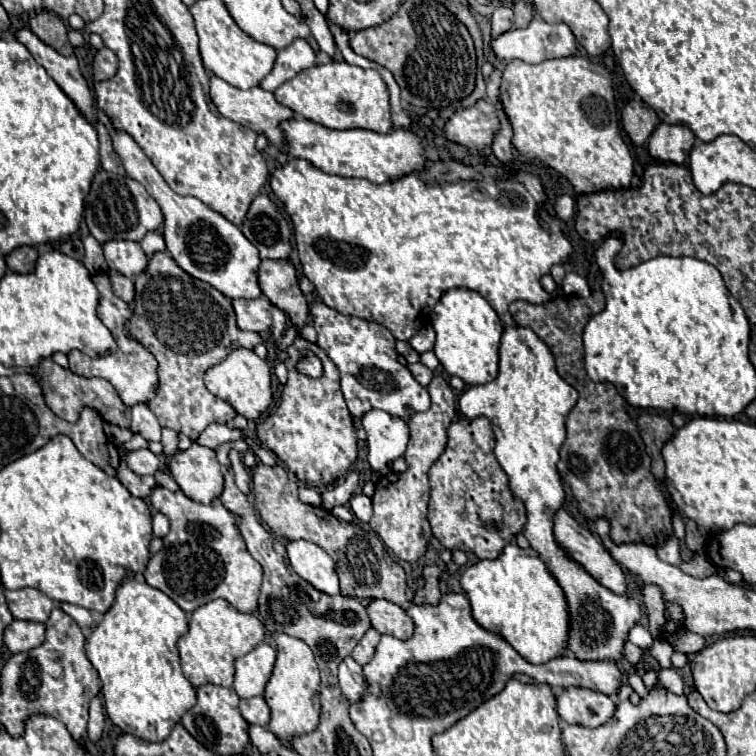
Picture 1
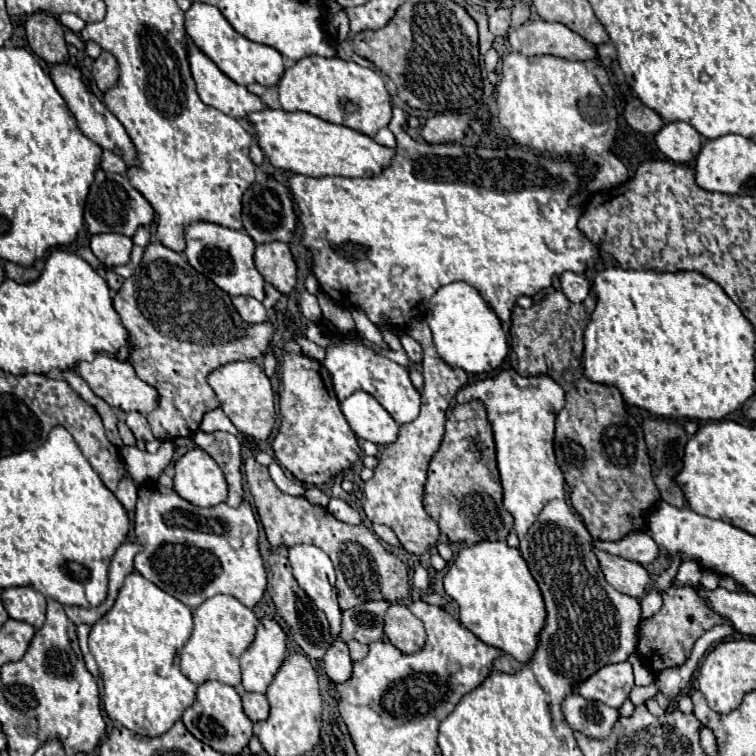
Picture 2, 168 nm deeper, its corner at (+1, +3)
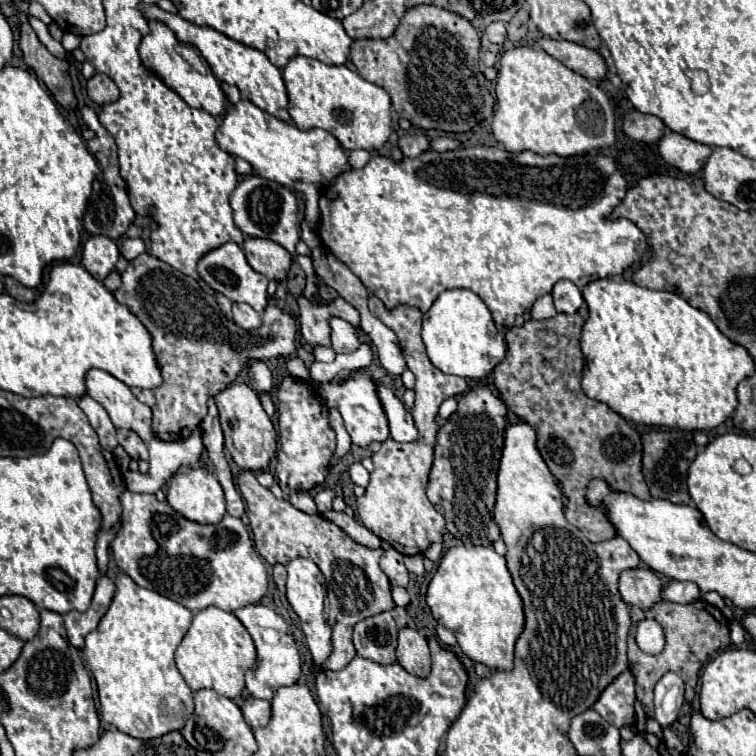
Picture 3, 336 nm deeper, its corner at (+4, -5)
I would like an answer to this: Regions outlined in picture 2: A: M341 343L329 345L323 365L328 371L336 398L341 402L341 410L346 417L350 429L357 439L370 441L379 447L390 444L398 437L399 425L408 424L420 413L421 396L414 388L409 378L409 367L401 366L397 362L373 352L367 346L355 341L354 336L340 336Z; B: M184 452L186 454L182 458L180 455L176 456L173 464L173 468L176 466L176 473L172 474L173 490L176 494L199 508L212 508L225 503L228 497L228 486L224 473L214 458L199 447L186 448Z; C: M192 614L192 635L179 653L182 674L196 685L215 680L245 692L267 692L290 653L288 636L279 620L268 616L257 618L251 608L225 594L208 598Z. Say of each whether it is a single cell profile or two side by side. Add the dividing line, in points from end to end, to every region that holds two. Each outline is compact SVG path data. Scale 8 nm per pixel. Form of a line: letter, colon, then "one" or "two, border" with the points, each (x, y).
A: two, border (341, 402), (356, 390), (367, 391), (399, 424)
B: one
C: two, border (258, 618), (255, 636), (239, 656), (240, 688)

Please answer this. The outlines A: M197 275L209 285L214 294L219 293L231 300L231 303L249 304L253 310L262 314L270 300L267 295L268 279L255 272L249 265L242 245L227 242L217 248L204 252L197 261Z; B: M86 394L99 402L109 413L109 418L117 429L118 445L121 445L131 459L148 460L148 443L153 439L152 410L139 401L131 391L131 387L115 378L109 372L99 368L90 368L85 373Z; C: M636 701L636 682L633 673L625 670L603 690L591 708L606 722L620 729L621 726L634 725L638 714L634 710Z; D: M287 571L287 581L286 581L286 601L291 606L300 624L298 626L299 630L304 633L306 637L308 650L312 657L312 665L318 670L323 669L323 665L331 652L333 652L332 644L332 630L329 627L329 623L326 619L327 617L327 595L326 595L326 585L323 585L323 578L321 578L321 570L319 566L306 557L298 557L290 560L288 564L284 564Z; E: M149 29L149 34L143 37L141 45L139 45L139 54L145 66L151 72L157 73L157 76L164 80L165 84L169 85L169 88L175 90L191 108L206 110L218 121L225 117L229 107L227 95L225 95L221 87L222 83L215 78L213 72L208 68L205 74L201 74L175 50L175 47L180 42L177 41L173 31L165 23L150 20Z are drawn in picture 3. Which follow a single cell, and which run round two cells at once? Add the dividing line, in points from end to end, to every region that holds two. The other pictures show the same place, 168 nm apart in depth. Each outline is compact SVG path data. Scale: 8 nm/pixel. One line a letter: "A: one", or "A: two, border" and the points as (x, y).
A: one
B: two, border (117, 429), (123, 427), (132, 429), (146, 444)
C: one
D: one
E: one

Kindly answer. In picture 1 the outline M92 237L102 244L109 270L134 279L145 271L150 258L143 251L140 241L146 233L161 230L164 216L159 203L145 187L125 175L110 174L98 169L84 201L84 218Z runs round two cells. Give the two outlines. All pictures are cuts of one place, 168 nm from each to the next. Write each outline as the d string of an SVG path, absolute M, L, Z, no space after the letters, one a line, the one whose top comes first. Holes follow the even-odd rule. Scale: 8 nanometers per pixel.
M98 169L84 201L84 218L92 237L107 243L113 240L140 242L146 233L161 230L164 216L159 203L149 195L145 187L125 175L110 174Z
M113 240L102 243L105 262L109 270L117 271L125 277L134 279L145 271L150 258L143 251L140 242Z

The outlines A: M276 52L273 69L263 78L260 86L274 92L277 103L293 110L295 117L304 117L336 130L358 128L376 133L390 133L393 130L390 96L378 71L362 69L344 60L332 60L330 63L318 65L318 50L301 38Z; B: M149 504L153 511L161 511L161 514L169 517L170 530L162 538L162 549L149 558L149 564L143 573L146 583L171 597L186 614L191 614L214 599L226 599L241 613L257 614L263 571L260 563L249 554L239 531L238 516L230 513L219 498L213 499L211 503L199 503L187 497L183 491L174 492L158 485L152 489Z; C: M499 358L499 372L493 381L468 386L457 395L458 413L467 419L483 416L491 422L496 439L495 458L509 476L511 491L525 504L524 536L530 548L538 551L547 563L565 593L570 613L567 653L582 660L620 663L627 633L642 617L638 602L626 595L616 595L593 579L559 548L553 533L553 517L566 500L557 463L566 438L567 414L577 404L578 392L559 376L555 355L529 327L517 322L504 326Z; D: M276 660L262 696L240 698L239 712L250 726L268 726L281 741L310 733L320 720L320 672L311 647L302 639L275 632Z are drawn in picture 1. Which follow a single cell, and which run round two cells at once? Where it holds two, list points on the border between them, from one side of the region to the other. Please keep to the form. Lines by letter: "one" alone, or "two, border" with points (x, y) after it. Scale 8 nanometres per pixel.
A: two, border (317, 64), (305, 68), (288, 80), (285, 80), (274, 92)
B: one
C: one
D: two, border (263, 696), (269, 709), (268, 725)

